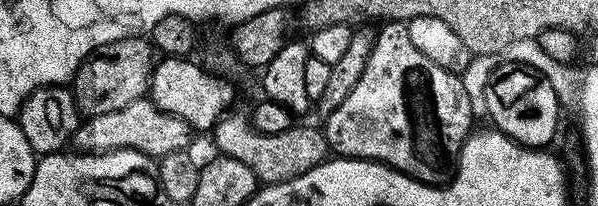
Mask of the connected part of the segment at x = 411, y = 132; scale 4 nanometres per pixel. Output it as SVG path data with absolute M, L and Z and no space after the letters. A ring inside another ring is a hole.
M386 22L377 29L374 49L368 58L368 66L364 66L364 74L360 74L360 82L352 86L352 94L336 106L333 114L325 117L324 131L329 151L339 157L375 160L414 180L441 186L454 179L458 156L466 145L466 137L471 135L470 123L474 124L475 120L472 102L464 90L461 75L436 66L432 58L424 58L424 54L412 46L405 23Z

